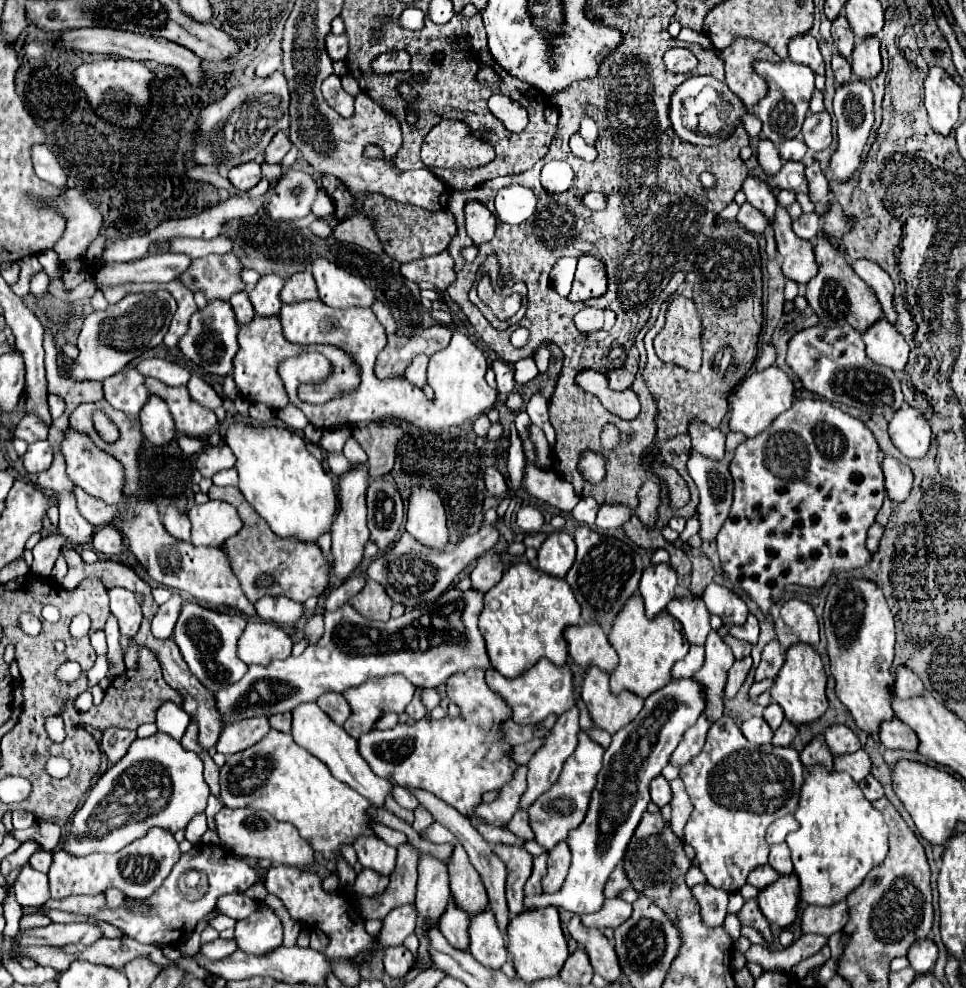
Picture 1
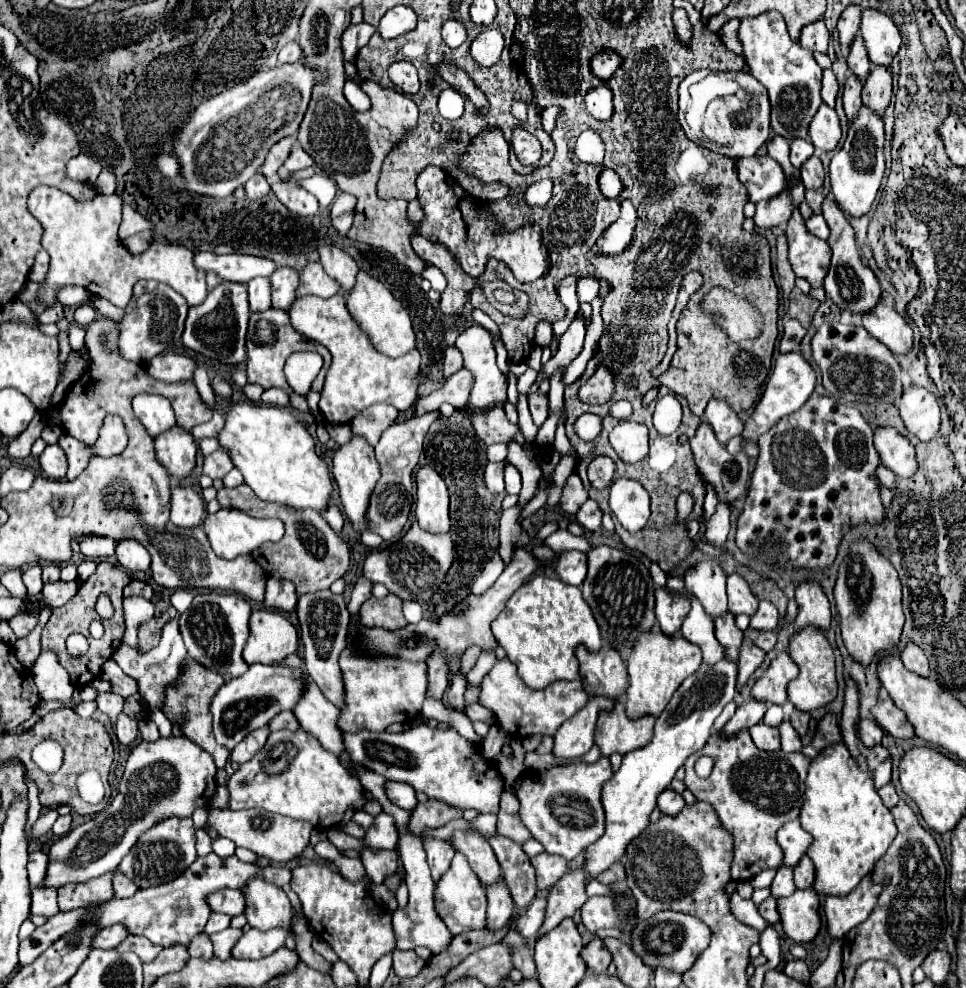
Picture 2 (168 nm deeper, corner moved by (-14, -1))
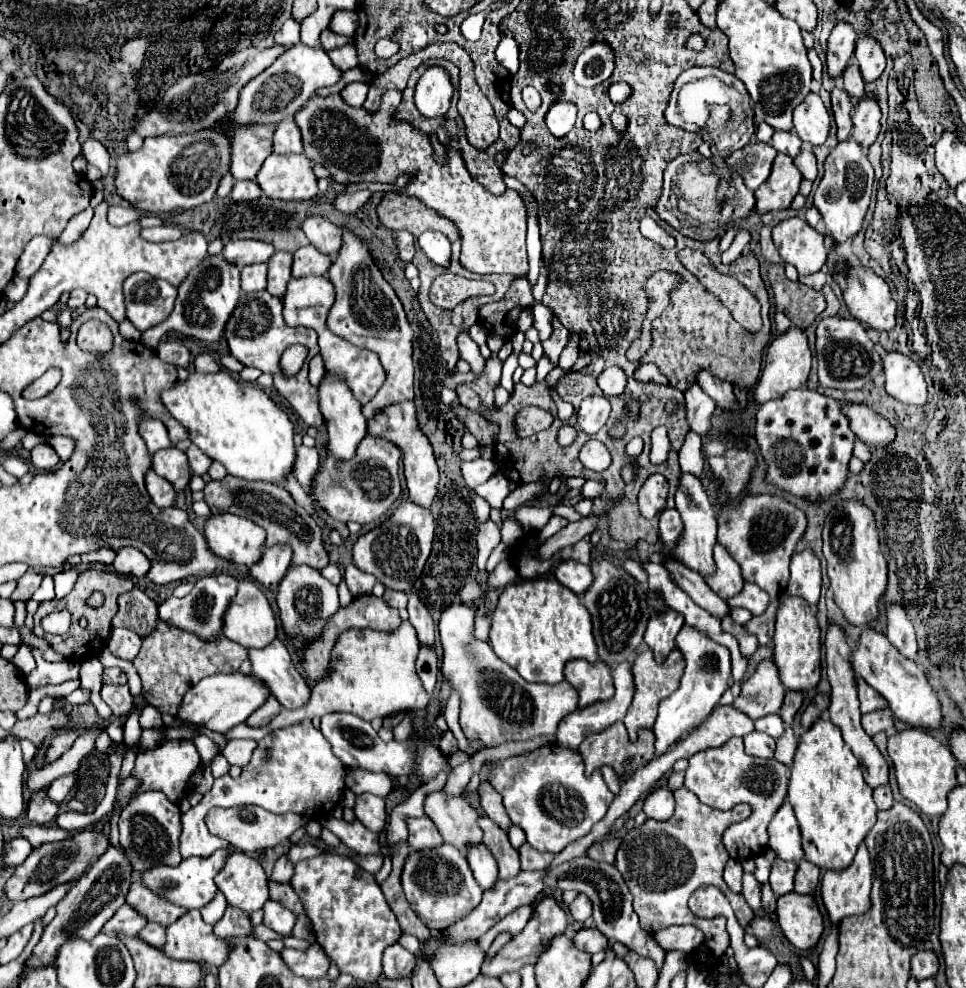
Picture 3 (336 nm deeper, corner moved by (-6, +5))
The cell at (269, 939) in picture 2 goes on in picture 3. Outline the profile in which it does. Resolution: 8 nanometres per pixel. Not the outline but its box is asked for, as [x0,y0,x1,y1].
[264,900,296,936]

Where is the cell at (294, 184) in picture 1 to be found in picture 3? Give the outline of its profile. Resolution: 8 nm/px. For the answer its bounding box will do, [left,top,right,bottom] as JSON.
[256,154,318,200]

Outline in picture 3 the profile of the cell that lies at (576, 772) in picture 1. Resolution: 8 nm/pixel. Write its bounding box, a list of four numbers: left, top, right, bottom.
[488,746,614,854]

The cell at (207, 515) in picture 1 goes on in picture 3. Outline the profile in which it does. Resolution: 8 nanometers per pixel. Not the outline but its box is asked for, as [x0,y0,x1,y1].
[206,514,264,568]

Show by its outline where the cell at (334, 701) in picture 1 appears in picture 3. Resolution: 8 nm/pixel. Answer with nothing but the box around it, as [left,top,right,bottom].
[278,566,340,638]

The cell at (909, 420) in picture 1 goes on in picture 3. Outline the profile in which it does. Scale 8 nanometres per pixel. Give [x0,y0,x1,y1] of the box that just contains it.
[882,350,926,406]

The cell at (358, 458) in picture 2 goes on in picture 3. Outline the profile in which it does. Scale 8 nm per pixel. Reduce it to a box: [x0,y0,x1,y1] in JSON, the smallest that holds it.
[318,372,366,460]

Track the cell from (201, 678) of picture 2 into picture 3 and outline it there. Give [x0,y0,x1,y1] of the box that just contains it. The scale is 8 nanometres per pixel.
[134,620,248,714]

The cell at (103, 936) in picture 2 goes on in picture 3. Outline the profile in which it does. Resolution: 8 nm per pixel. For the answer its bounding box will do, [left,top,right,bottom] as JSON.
[104,904,148,936]

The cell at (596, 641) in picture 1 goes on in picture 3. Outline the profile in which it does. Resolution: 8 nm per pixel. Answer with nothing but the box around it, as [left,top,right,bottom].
[564,660,614,708]

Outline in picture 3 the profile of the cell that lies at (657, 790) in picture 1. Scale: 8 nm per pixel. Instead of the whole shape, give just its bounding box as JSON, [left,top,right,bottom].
[644,788,674,820]

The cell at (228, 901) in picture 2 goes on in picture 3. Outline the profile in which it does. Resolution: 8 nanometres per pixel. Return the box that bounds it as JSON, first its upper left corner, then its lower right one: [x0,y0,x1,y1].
[140,848,228,910]

